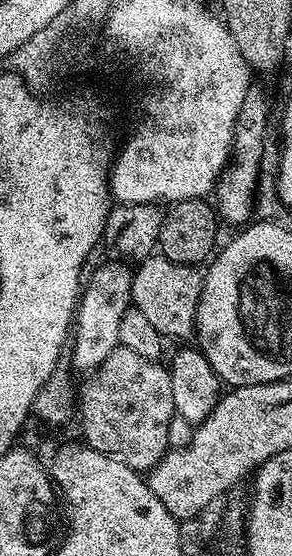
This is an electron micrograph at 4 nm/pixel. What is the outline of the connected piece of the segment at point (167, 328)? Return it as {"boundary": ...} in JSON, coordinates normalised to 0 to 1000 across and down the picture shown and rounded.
{"boundary":[[[548,455],[483,468],[459,487],[452,549],[493,563],[545,599],[572,612],[637,610],[664,603],[664,572],[692,525],[695,489],[644,473],[592,473]]]}

